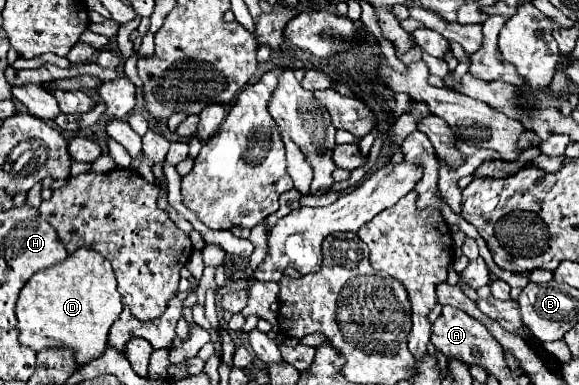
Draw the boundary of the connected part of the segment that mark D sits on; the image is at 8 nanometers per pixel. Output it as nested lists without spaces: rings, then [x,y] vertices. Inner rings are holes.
[[[78,249],[72,255],[68,255],[62,263],[38,271],[20,291],[18,303],[16,303],[16,317],[18,317],[18,341],[32,351],[42,351],[42,349],[52,349],[52,347],[62,347],[62,349],[72,349],[74,359],[78,365],[86,365],[92,359],[98,359],[106,345],[108,345],[108,331],[112,323],[118,319],[122,313],[122,295],[116,289],[116,277],[110,267],[110,263],[96,253],[94,249]]]

